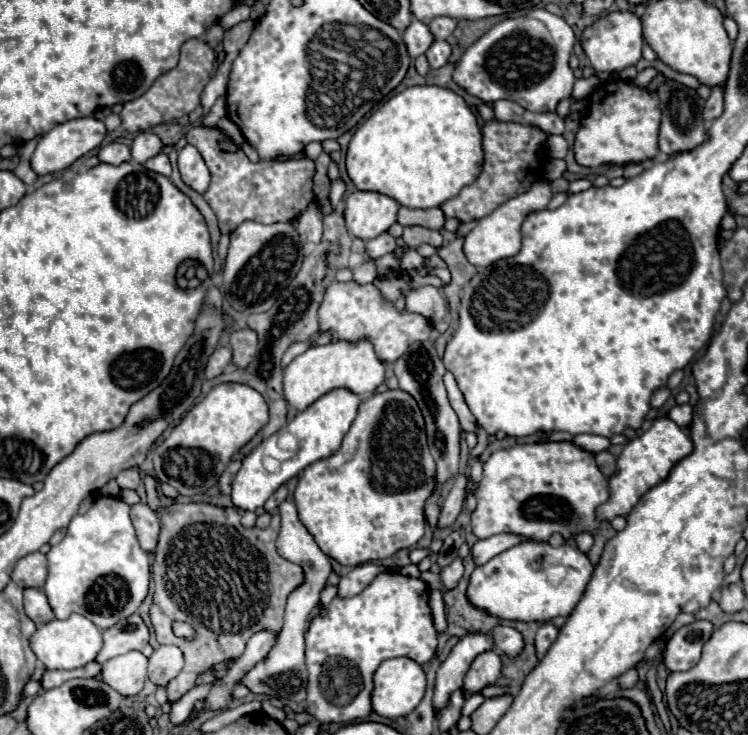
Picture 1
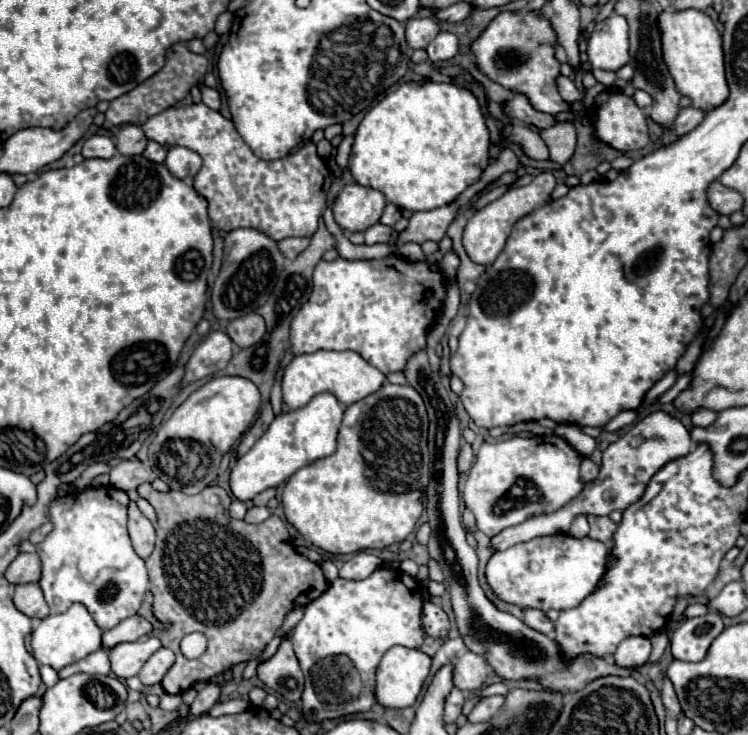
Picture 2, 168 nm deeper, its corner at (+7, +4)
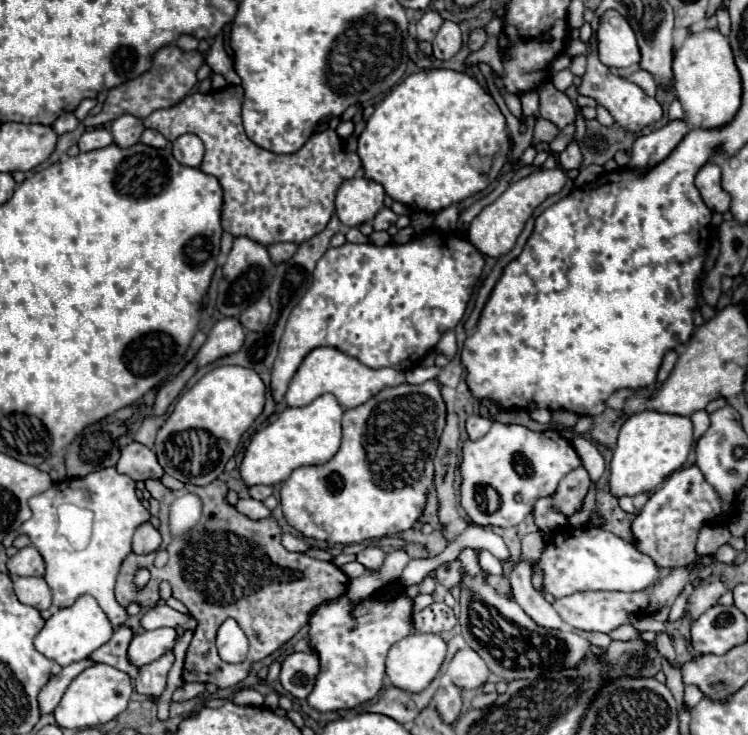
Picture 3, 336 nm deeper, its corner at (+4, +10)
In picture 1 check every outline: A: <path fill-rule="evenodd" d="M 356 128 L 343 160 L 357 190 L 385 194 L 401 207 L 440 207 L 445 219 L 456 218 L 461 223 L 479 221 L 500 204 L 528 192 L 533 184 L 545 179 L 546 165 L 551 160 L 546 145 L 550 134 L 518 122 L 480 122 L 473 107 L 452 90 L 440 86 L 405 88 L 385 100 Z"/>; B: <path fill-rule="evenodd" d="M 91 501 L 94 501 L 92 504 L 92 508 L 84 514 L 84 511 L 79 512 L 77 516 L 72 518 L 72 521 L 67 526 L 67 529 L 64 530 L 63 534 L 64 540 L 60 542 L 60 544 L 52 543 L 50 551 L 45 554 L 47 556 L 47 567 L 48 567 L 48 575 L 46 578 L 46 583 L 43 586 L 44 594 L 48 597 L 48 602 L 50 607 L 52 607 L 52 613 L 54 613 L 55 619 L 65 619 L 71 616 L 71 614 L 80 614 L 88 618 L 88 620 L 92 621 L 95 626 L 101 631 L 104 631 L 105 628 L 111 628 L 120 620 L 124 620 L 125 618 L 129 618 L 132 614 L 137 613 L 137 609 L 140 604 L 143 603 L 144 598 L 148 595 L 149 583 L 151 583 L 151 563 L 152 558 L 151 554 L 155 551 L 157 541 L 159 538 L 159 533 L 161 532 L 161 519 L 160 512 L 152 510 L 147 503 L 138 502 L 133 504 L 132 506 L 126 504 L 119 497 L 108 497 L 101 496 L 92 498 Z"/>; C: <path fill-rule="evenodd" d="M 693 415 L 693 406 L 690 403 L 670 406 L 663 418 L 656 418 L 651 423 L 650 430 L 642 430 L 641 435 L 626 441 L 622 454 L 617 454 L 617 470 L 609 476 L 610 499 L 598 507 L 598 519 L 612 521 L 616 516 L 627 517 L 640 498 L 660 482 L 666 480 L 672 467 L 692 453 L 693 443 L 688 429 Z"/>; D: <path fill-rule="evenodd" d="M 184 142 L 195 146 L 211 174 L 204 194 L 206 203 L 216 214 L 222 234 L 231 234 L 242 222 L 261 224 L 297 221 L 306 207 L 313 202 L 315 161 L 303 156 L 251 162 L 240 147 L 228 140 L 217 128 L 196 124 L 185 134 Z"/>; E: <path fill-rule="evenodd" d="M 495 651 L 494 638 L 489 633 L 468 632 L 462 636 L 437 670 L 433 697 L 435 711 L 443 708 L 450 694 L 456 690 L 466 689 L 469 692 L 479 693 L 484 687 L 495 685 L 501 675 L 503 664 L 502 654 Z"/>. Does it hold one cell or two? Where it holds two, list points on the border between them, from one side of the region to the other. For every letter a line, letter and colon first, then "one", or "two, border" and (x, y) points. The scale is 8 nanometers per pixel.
A: two, border (481, 122), (482, 164), (479, 173), (453, 197), (446, 199), (438, 206)
B: two, border (131, 506), (128, 514), (137, 542), (150, 554)
C: two, border (665, 417), (668, 417), (687, 430)
D: one
E: two, border (494, 651), (492, 649), (482, 651), (471, 662), (463, 678), (463, 688)

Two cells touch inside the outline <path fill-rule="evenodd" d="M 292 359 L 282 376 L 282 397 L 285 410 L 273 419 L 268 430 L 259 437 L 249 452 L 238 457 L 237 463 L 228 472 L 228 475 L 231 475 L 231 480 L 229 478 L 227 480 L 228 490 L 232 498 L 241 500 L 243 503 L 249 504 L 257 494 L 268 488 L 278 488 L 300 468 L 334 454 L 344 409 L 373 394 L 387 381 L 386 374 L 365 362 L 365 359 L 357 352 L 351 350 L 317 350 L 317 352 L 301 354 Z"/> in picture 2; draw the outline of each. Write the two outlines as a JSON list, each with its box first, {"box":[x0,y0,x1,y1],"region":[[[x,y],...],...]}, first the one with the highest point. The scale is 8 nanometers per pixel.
[{"box":[282,350,387,410],"region":[[[317,350],[292,358],[282,376],[283,408],[297,410],[306,406],[313,396],[333,394],[342,407],[346,408],[379,390],[387,381],[386,374],[365,362],[357,352],[351,350]]]},{"box":[227,393,344,504],"region":[[[322,393],[313,396],[302,408],[283,410],[249,452],[238,457],[229,470],[231,480],[228,478],[227,483],[232,498],[249,504],[260,492],[286,483],[300,468],[334,454],[344,409],[333,394]]]}]

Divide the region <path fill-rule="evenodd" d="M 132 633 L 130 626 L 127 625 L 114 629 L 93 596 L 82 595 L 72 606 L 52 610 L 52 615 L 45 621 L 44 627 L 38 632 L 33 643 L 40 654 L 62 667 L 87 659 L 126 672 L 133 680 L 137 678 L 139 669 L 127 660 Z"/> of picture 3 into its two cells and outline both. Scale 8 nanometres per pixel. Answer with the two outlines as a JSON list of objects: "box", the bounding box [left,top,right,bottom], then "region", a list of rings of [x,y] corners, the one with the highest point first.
[{"box":[33,595,114,667],"region":[[[82,595],[72,606],[52,610],[52,615],[45,621],[44,627],[38,632],[33,643],[40,654],[63,667],[87,659],[94,650],[104,646],[114,632],[110,620],[93,596]]]},{"box":[87,626,139,680],"region":[[[118,626],[112,638],[104,646],[94,650],[90,656],[87,656],[87,660],[92,660],[96,664],[107,664],[122,672],[126,672],[131,680],[136,679],[139,669],[127,660],[128,646],[133,637],[132,633],[130,626]]]}]

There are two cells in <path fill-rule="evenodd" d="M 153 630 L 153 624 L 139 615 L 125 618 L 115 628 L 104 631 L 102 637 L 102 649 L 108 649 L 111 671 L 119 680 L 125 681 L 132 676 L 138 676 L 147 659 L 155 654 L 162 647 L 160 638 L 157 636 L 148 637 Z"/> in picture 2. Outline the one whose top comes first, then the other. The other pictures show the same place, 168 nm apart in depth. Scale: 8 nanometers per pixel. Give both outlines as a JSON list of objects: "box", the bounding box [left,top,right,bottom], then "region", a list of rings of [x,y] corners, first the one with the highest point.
[{"box":[102,615,153,649],"region":[[[139,615],[125,618],[115,628],[104,631],[102,637],[102,649],[112,649],[123,642],[136,642],[145,638],[153,630],[153,624]]]},{"box":[108,636,162,680],"region":[[[146,636],[136,642],[123,642],[108,651],[111,671],[119,680],[138,676],[147,659],[162,647],[160,638]]]}]

